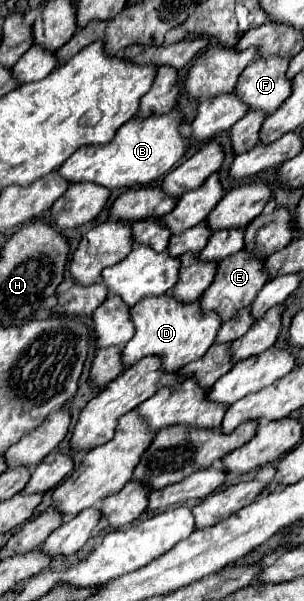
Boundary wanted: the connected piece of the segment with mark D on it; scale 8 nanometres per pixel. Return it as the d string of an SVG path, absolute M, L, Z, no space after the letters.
M172 294L164 296L146 296L132 310L132 322L136 326L134 338L124 346L124 364L132 366L144 356L162 356L162 368L166 372L176 372L188 362L194 362L206 354L214 344L216 334L222 326L218 312L204 312L200 300L180 302Z

